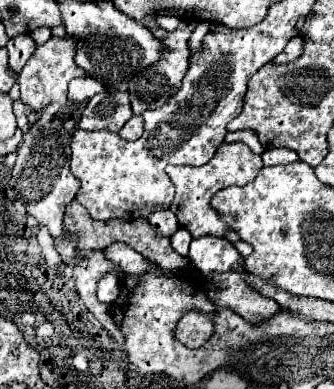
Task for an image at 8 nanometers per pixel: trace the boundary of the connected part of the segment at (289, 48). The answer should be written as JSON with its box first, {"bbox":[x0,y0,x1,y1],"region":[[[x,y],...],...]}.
{"bbox":[273,36,303,64],"region":[[[295,36],[295,38],[291,38],[291,40],[287,42],[285,50],[283,50],[279,56],[275,56],[273,62],[277,62],[277,64],[291,62],[291,60],[295,60],[301,52],[303,52],[303,38],[301,38],[301,36]]]}

